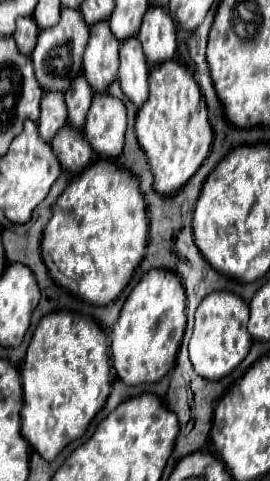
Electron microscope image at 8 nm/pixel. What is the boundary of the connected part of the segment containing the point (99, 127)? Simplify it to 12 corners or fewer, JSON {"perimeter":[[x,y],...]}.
{"perimeter":[[96,93],[84,127],[104,159],[120,157],[124,103]]}

